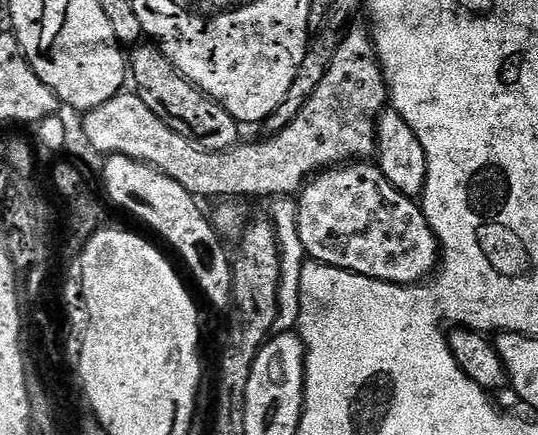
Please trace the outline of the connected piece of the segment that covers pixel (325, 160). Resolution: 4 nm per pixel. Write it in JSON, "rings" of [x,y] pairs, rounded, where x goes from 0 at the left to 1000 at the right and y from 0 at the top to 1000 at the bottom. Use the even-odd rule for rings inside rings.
{"rings":[[[665,57],[654,60],[645,74],[641,94],[634,94],[634,113],[626,113],[626,122],[619,131],[619,149],[612,149],[612,168],[604,168],[604,179],[597,184],[597,195],[589,195],[589,214],[582,214],[582,223],[574,223],[567,251],[559,251],[559,260],[552,260],[552,269],[528,301],[506,308],[502,315],[496,315],[504,320],[493,322],[491,329],[457,329],[457,324],[452,324],[431,338],[428,347],[377,347],[370,338],[362,338],[351,324],[344,324],[344,315],[336,315],[336,306],[322,306],[322,297],[314,297],[314,287],[307,287],[307,278],[299,278],[299,269],[292,269],[292,260],[284,260],[284,251],[277,251],[277,241],[270,241],[270,232],[262,232],[257,216],[236,216],[238,214],[223,214],[212,218],[208,228],[195,232],[195,241],[164,255],[152,267],[154,310],[169,326],[171,343],[186,347],[186,359],[191,361],[203,356],[230,356],[242,366],[255,368],[257,375],[273,375],[279,384],[290,384],[296,393],[305,393],[314,407],[322,407],[322,416],[335,421],[351,446],[368,453],[372,460],[400,457],[398,462],[429,462],[439,453],[459,453],[452,448],[541,448],[541,453],[548,453],[563,437],[572,414],[613,386],[654,370],[688,368],[701,347],[706,271],[712,257],[721,253],[723,246],[719,179],[712,172],[712,152],[704,145],[704,126],[697,120],[691,83],[686,78],[684,64],[680,71],[678,64],[665,62]]]}

